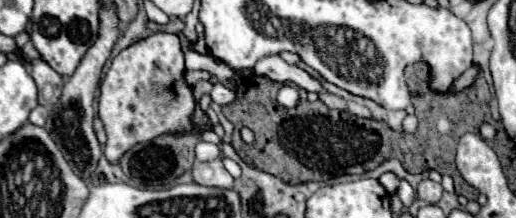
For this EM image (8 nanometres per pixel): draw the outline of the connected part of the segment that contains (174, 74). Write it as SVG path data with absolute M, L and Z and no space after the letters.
M155 32L121 50L101 80L97 114L107 132L105 158L113 164L137 142L195 128L195 96L185 80L185 54L177 34Z

